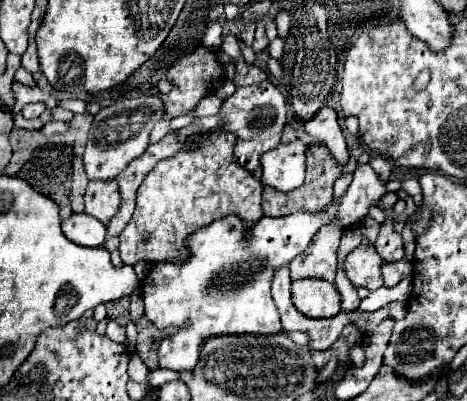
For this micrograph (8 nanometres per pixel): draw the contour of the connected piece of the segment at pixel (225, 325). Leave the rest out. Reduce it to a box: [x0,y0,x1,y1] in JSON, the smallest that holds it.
[142,163,388,371]

